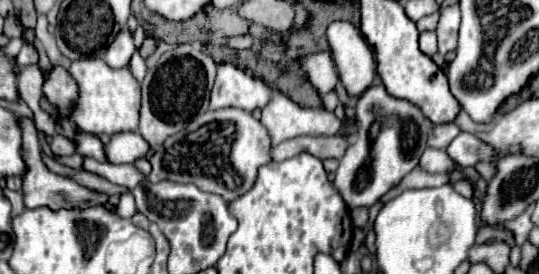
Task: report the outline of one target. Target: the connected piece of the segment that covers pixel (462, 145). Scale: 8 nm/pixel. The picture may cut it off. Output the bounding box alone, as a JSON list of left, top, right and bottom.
[446,132,498,166]

